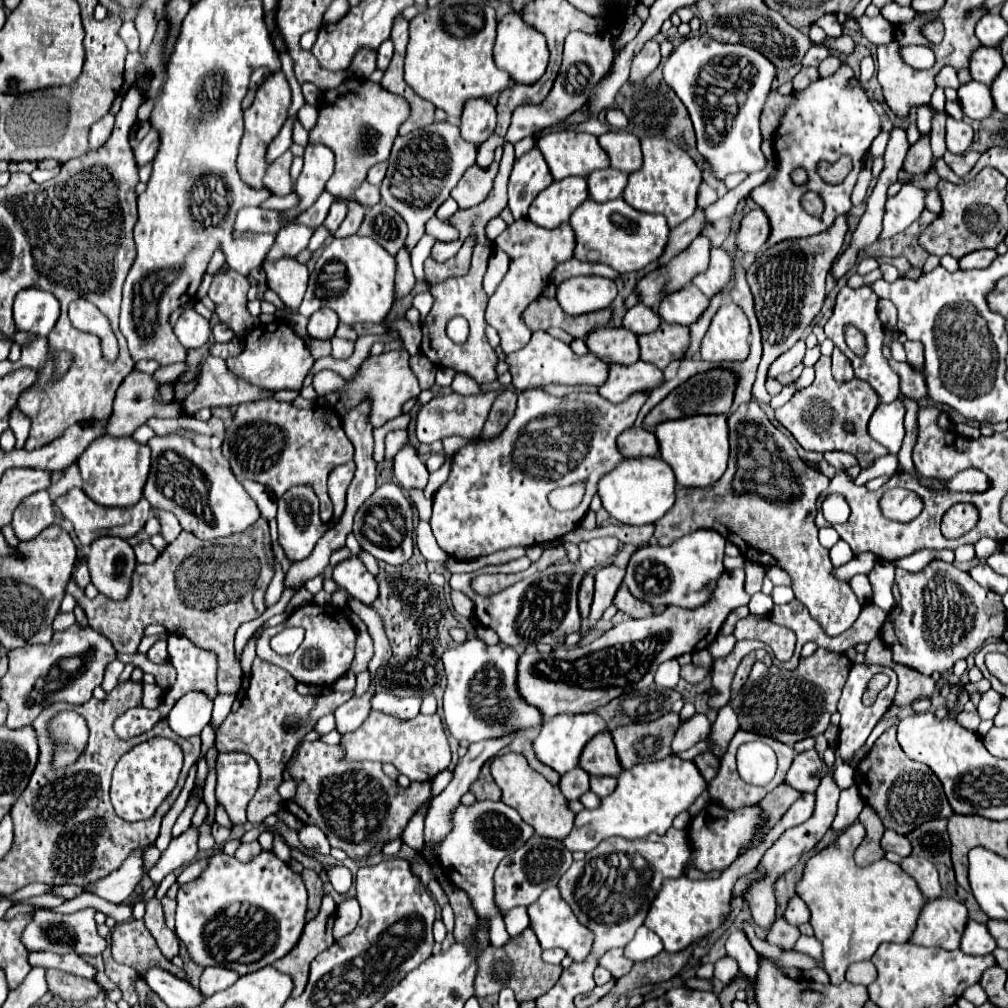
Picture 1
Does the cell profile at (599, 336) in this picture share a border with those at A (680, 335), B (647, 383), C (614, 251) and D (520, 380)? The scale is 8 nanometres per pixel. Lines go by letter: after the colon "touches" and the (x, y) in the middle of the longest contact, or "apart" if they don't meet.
A: touches (637, 348)
B: touches (624, 364)
C: apart
D: touches (598, 357)

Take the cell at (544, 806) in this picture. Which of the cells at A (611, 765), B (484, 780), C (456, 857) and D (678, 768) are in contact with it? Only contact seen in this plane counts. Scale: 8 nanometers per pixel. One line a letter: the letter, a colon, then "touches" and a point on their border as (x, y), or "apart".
A: apart
B: touches (498, 786)
C: touches (518, 814)
D: touches (571, 828)

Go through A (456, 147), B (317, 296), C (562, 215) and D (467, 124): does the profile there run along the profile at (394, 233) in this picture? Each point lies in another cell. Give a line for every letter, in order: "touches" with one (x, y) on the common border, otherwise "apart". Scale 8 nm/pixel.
A: touches (400, 216)
B: touches (377, 243)
C: apart
D: apart

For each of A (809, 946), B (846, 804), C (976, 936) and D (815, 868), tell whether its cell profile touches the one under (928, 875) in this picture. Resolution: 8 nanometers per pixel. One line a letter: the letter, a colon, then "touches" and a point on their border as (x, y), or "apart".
A: apart
B: apart
C: apart
D: touches (913, 881)

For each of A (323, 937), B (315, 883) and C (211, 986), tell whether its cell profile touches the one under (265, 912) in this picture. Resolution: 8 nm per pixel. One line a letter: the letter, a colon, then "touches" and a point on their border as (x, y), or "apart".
A: touches (293, 946)
B: touches (307, 896)
C: touches (224, 968)

